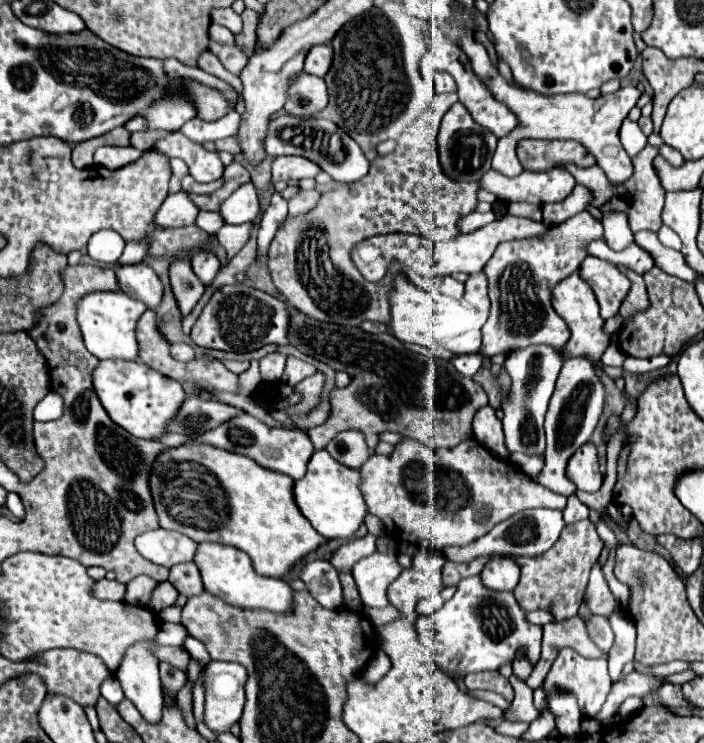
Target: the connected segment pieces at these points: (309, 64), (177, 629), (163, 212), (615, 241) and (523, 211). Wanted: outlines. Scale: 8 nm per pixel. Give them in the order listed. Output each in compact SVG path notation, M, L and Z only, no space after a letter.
M330 44L312 46L312 50L306 54L304 72L314 74L314 76L324 76L330 64L332 64L332 46Z
M162 624L160 626L160 636L156 638L158 644L168 644L168 646L182 646L186 638L186 628L182 624Z
M180 190L176 194L168 196L168 202L164 202L154 218L154 222L158 226L188 226L194 224L196 216L198 216L198 206L192 202L190 194Z
M618 210L604 212L602 224L604 224L604 240L608 242L608 246L620 250L634 240L626 212L618 212Z
M510 204L508 214L518 216L518 218L530 218L530 220L542 222L542 208L532 206L532 204Z

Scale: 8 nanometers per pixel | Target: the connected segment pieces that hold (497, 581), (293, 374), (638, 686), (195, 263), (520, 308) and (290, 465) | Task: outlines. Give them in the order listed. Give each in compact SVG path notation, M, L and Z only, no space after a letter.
M492 554L482 570L484 584L494 590L514 590L518 578L520 578L520 566L510 556Z
M288 356L288 362L286 362L286 370L284 370L284 376L282 376L282 382L294 386L298 384L300 380L304 380L306 376L314 374L316 368L304 360L298 360L294 356Z
M630 672L626 676L622 676L620 680L616 680L612 684L612 696L608 696L608 713L602 711L602 717L596 717L596 720L603 721L612 718L616 714L616 708L628 698L628 696L644 696L644 692L650 692L652 688L656 688L656 684L660 684L658 678L652 676L644 676L640 672Z
M198 252L192 258L192 270L198 276L198 280L204 286L208 286L216 278L216 274L220 270L220 262L212 252Z
M580 212L564 224L552 226L542 238L524 238L498 244L496 252L484 266L490 292L490 318L482 328L482 348L486 356L522 350L526 344L550 344L562 348L568 338L568 326L552 308L552 288L574 274L586 254L584 246L602 236L602 224L590 212Z
M242 414L242 416L236 416L228 422L224 422L222 426L214 428L214 430L208 430L196 438L192 436L182 436L182 434L168 434L164 436L162 444L166 444L168 448L178 448L182 444L186 444L188 440L198 440L202 444L210 444L214 448L222 448L222 450L228 450L228 452L234 452L234 454L242 454L242 456L248 456L252 460L256 460L256 464L268 468L268 470L274 470L274 472L282 472L294 480L300 480L300 476L304 476L306 472L306 464L310 460L310 456L314 454L314 446L312 442L308 440L306 432L302 430L284 430L284 428L268 428L266 424L262 424L260 420L256 420L254 416L250 414Z

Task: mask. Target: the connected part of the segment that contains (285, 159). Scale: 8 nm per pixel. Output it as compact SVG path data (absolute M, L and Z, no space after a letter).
M278 156L272 162L272 186L278 180L302 180L316 178L320 174L320 166L304 156Z

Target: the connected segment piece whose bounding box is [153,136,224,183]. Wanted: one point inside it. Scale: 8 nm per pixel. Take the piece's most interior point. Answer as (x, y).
(205, 166)

